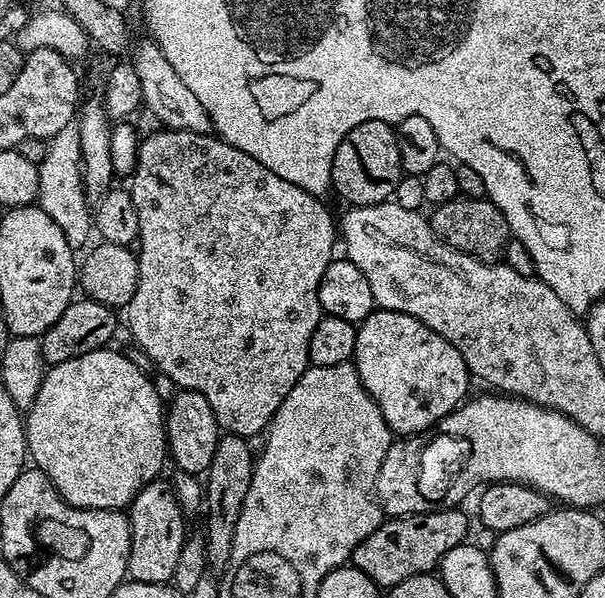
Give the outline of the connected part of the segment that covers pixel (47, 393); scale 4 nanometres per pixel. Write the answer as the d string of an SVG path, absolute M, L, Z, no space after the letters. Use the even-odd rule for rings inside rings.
M105 346L103 348L99 348L98 350L90 350L90 354L78 354L78 358L70 358L66 362L58 362L57 364L51 365L45 371L44 381L42 382L42 386L38 390L38 394L34 398L34 402L26 409L26 419L24 421L24 440L28 443L28 456L30 457L31 463L35 465L35 467L39 468L41 472L45 472L46 475L50 478L50 482L55 486L56 493L59 494L67 504L72 504L76 508L115 508L117 510L124 510L131 505L132 500L136 497L139 492L147 486L151 480L157 479L161 475L160 472L164 468L164 460L166 464L166 457L168 456L168 438L166 435L166 408L162 403L160 405L160 396L156 393L156 388L152 385L152 380L147 375L149 374L145 369L139 368L135 362L133 362L131 355L125 354L123 356L120 352L115 352L115 347Z

